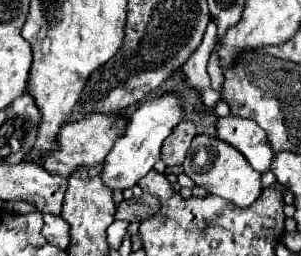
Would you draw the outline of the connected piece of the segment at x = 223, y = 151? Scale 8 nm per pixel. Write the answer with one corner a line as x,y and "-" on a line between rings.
203,134
203,136
193,138
187,150
187,158
183,162
183,172
197,186
203,186
209,194
221,196
241,208
253,204
261,194
261,174
253,172
253,168
249,168
249,162
231,144
225,144
213,136

